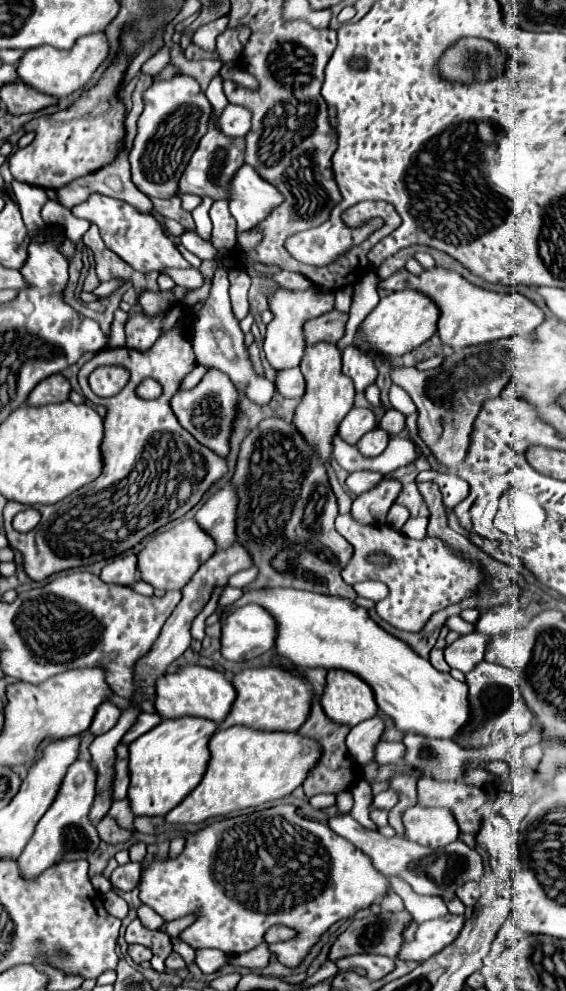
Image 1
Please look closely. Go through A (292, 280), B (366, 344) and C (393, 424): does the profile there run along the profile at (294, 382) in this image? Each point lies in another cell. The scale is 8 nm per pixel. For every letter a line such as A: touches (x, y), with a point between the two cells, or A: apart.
A: apart
B: apart
C: apart

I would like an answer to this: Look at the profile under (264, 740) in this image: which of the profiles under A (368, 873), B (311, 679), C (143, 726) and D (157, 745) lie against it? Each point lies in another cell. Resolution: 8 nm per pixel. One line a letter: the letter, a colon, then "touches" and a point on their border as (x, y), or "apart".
A: touches (220, 817)
B: touches (257, 729)
C: apart
D: touches (200, 779)

